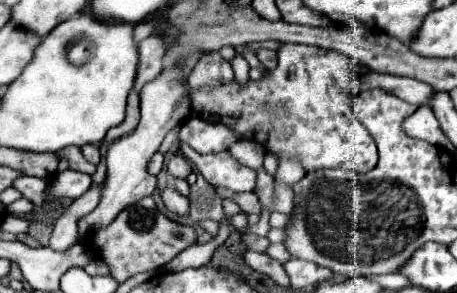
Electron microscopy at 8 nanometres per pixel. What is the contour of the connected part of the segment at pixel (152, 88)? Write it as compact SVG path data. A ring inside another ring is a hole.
M180 66L164 68L156 80L148 82L144 86L144 90L140 92L140 108L142 108L142 118L136 126L136 130L110 144L110 150L106 154L108 174L102 184L100 202L90 214L86 214L78 220L78 238L82 242L86 242L86 238L92 236L96 230L106 228L112 222L112 218L116 218L126 206L136 204L138 200L142 200L144 196L150 196L156 190L158 180L154 174L148 172L148 162L150 162L152 154L158 152L166 132L170 128L174 128L176 124L184 122L190 114L190 98L188 98L188 90L182 82L182 68Z

